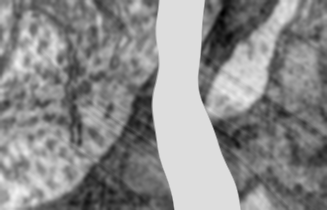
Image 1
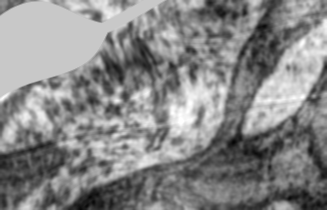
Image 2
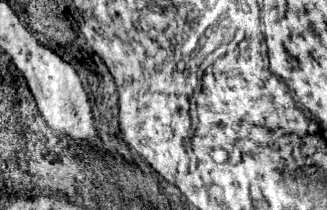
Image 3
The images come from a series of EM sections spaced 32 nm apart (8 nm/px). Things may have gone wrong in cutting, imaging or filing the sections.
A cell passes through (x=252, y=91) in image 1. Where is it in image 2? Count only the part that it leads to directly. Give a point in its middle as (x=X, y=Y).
(x=281, y=96)

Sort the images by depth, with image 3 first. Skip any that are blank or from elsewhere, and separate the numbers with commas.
3, 2, 1

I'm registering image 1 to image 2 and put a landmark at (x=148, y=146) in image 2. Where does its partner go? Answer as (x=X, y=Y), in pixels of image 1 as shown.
(x=71, y=140)

